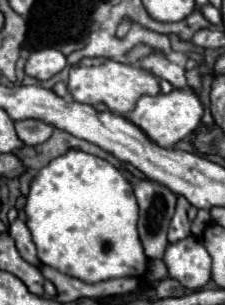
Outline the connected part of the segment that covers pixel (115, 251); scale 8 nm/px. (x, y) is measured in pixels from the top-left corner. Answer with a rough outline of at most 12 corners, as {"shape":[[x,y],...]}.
{"shape":[[69,150],[31,182],[41,262],[141,278],[133,186]]}

